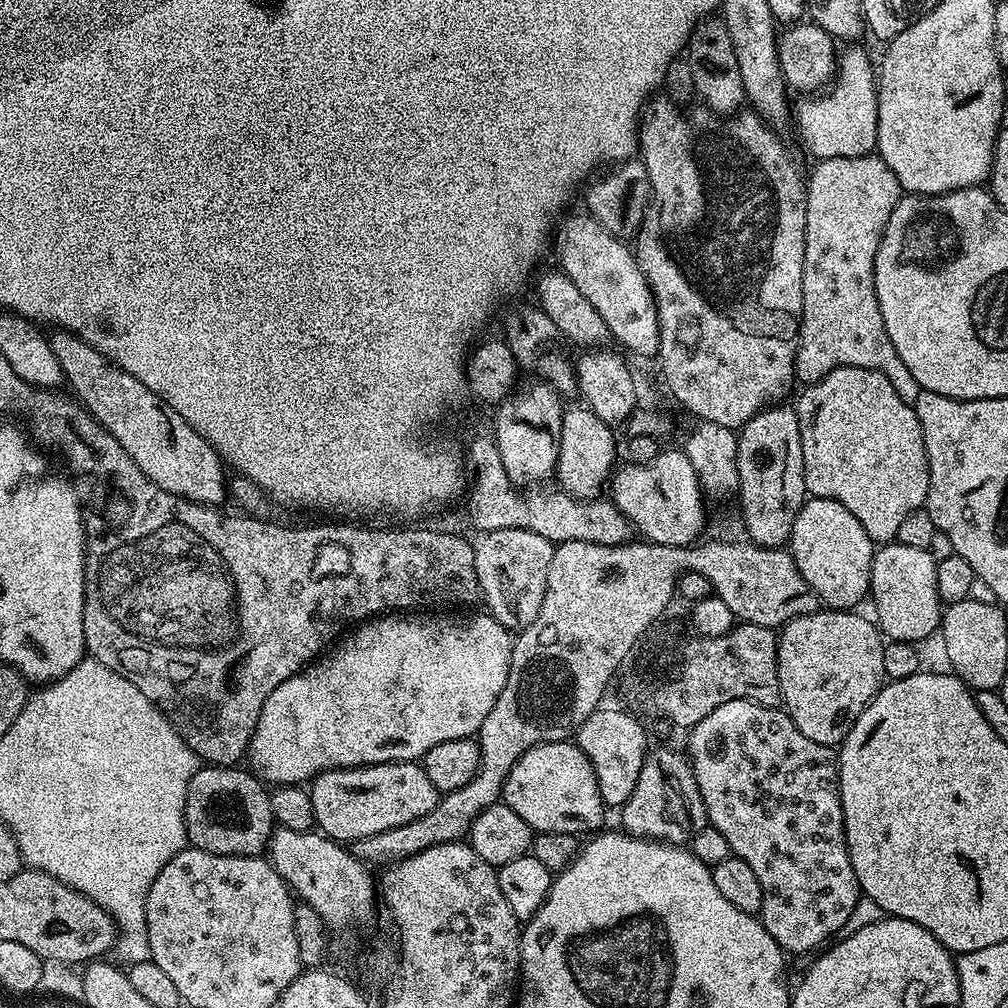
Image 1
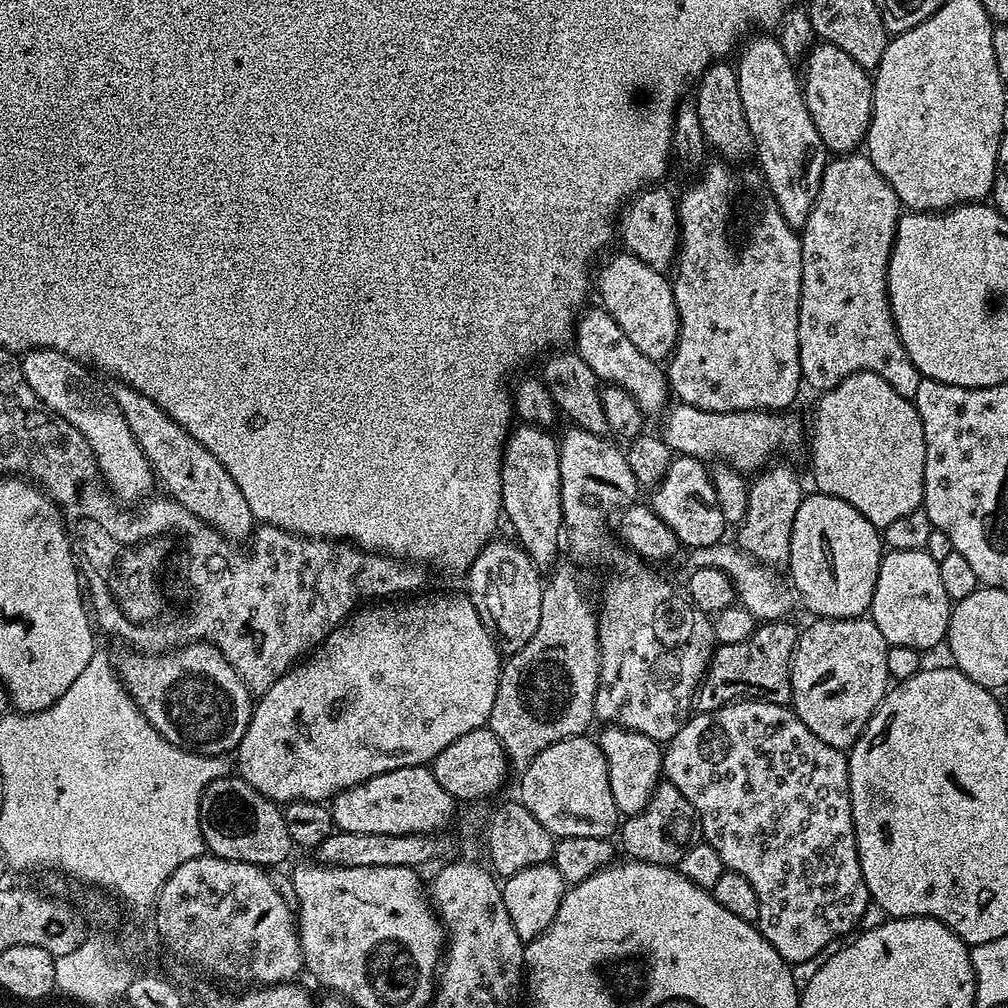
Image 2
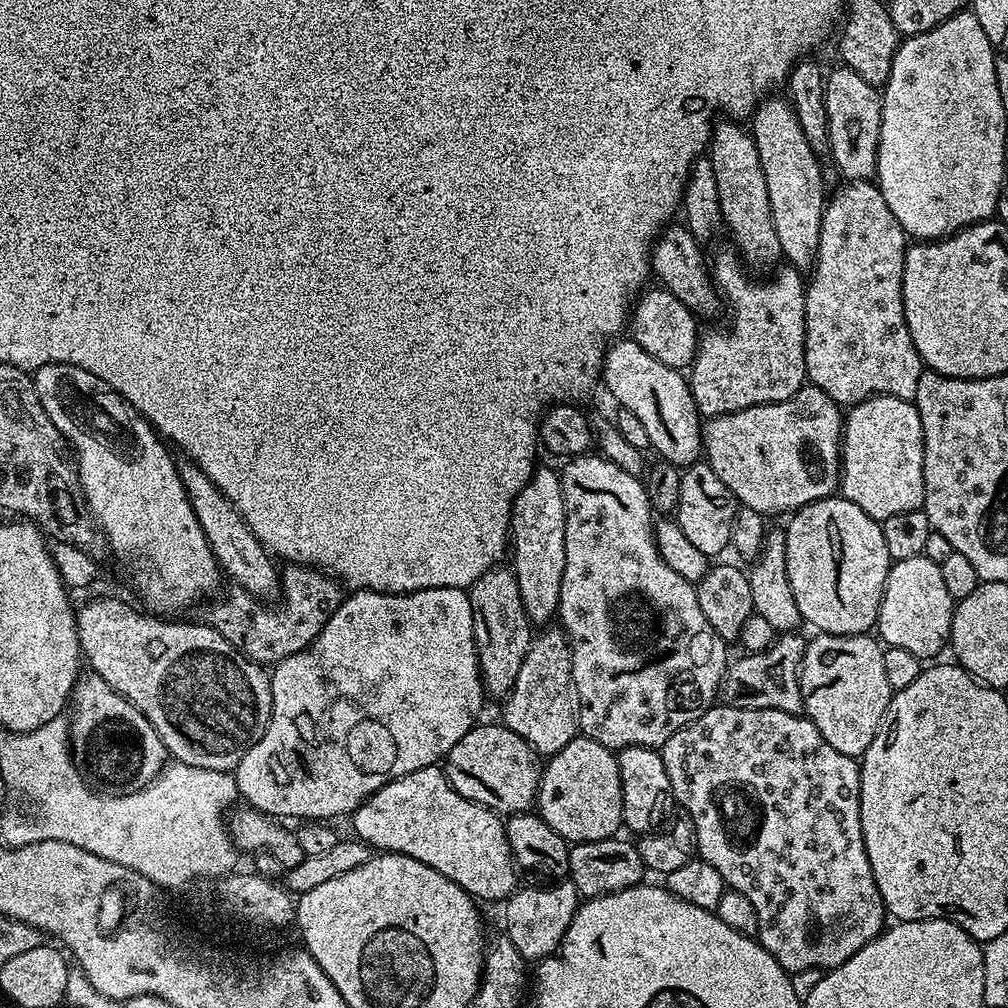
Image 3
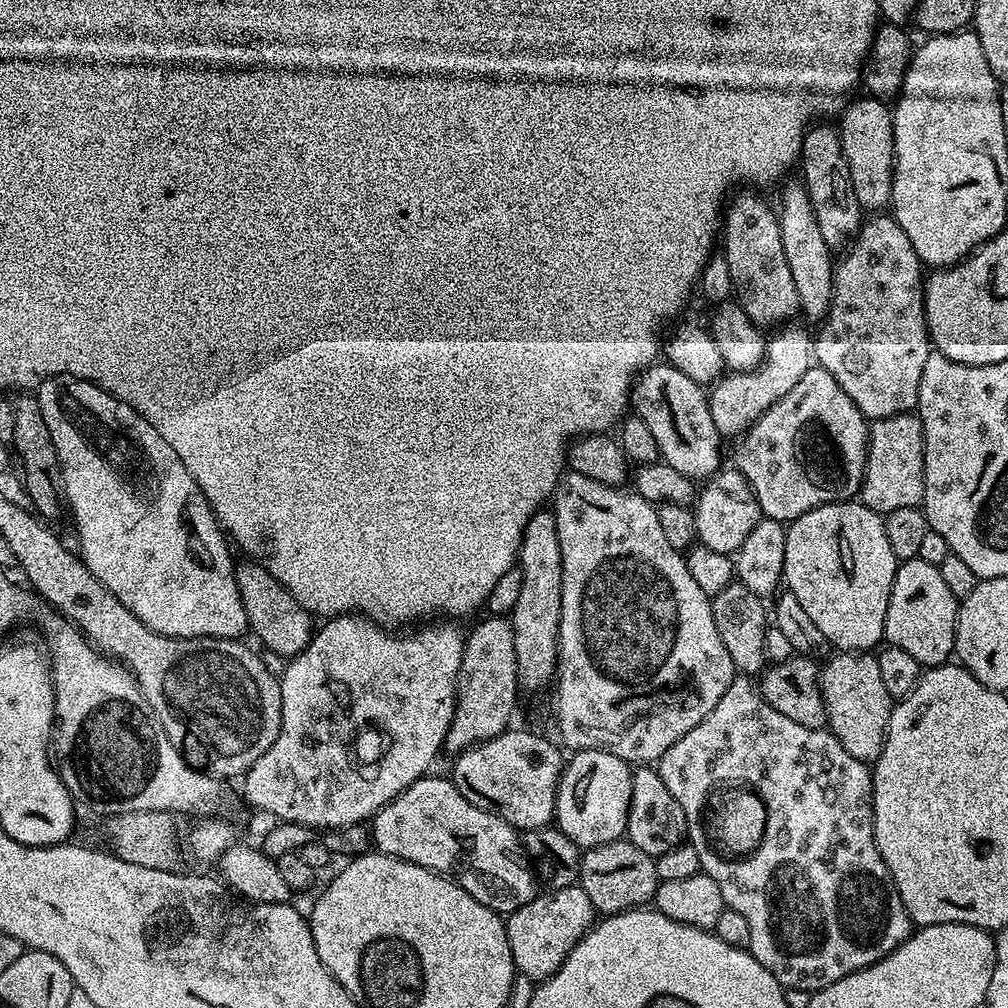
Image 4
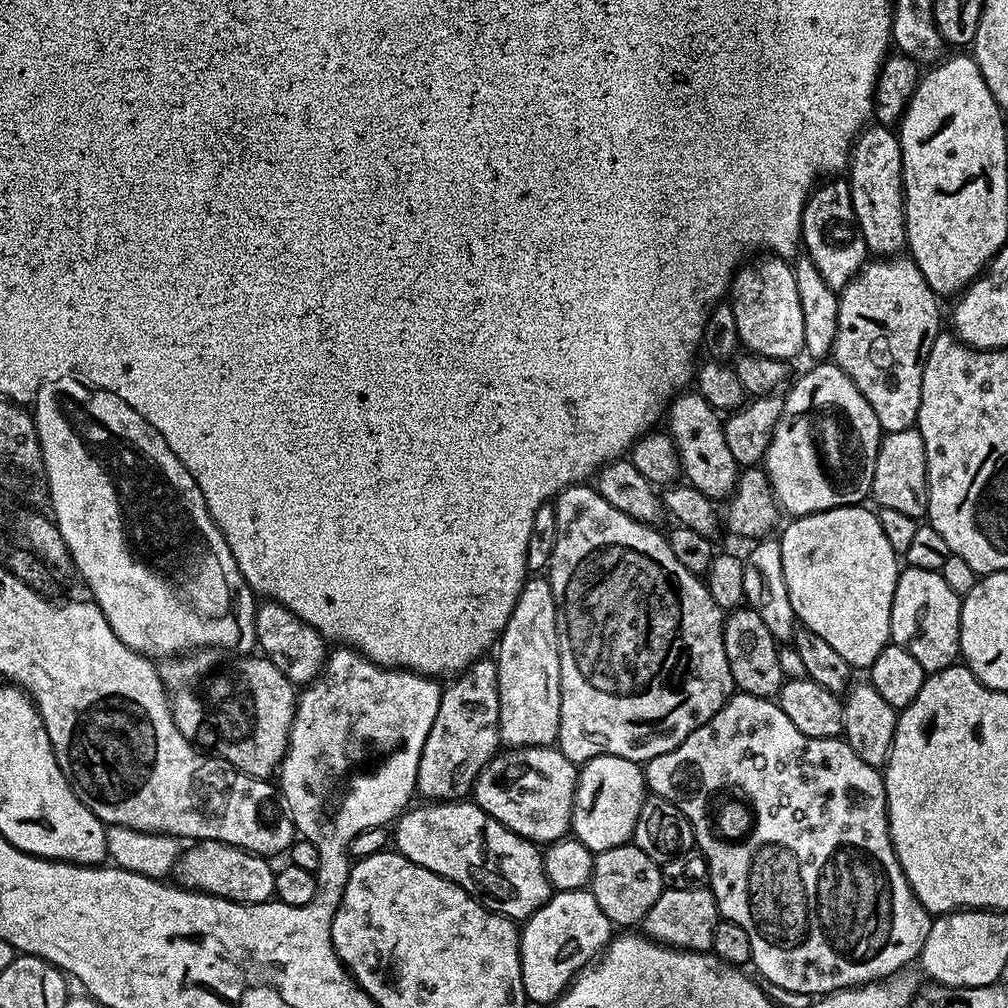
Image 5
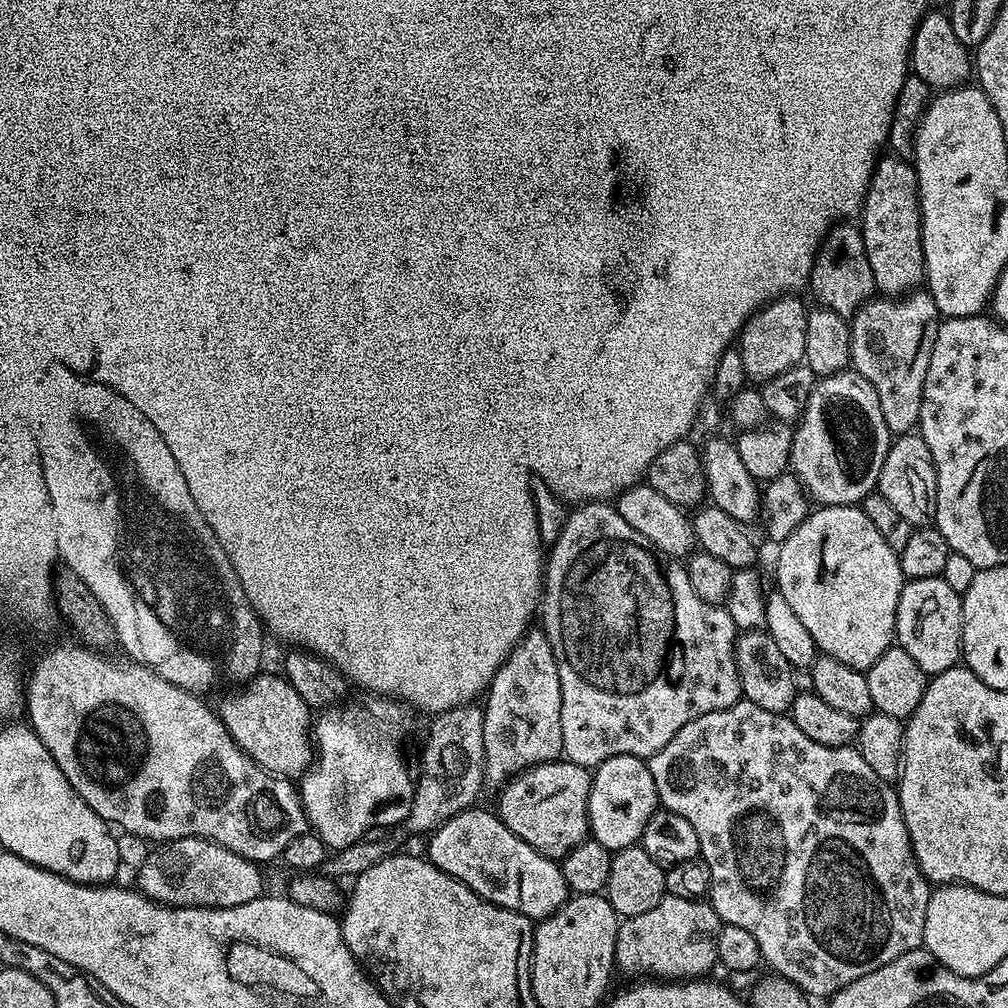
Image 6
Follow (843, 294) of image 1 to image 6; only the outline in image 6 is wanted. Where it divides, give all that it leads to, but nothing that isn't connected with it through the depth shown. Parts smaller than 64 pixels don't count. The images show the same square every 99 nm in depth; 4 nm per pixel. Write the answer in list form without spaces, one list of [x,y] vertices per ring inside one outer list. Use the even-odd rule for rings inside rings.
[[[913,290],[899,298],[873,298],[851,317],[851,367],[862,374],[862,378],[866,378],[874,390],[878,390],[878,402],[882,402],[882,418],[886,418],[886,426],[894,434],[911,433],[919,425],[926,366],[930,366],[930,350],[934,350],[934,338],[938,334],[941,319],[938,306],[927,290]]]

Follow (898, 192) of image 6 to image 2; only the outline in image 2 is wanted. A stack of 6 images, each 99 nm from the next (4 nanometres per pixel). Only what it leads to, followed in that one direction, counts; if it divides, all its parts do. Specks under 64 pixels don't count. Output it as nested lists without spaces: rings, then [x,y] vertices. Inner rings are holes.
[[[827,42],[813,43],[802,67],[804,101],[822,142],[832,154],[852,154],[868,138],[872,121],[872,81],[869,69],[858,66],[846,50]]]

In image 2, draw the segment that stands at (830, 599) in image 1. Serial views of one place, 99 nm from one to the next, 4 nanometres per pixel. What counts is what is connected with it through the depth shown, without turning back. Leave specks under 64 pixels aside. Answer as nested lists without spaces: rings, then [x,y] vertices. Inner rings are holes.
[[[819,494],[805,495],[801,499],[798,506],[798,514],[794,514],[794,534],[790,534],[790,558],[786,565],[787,575],[790,577],[791,587],[794,589],[795,595],[809,608],[816,618],[826,620],[855,620],[863,617],[865,613],[871,609],[872,599],[874,598],[874,586],[878,582],[878,570],[880,569],[880,558],[882,555],[882,536],[875,526],[866,518],[862,518],[862,514],[858,514],[858,510],[854,510],[854,506],[850,506],[846,502],[842,502],[842,498],[834,498],[833,496],[821,496]]]

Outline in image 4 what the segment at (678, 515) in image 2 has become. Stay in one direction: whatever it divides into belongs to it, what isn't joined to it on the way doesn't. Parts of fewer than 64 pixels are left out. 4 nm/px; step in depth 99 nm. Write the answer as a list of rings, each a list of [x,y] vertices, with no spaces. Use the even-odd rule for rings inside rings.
[[[735,466],[721,467],[719,472],[703,481],[695,497],[694,513],[695,539],[718,554],[736,554],[746,540],[746,536],[750,534],[750,530],[754,530],[754,526],[758,526],[762,518],[751,486]]]

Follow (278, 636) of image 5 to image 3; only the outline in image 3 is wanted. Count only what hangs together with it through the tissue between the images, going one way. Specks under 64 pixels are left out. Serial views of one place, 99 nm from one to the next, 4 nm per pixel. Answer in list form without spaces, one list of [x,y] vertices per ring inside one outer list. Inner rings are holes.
[[[181,452],[177,453],[174,459],[179,470],[179,477],[182,478],[182,484],[186,487],[187,497],[190,498],[190,504],[194,508],[194,514],[198,517],[199,525],[202,526],[207,541],[210,542],[211,550],[220,564],[221,571],[224,571],[227,577],[229,575],[237,587],[246,590],[251,596],[255,596],[256,599],[270,600],[272,596],[273,598],[277,597],[282,586],[282,578],[279,567],[276,568],[273,564],[275,561],[271,553],[258,542],[254,532],[243,520],[242,516],[238,514],[237,508],[214,486],[210,478],[207,478],[205,472],[196,463]]]

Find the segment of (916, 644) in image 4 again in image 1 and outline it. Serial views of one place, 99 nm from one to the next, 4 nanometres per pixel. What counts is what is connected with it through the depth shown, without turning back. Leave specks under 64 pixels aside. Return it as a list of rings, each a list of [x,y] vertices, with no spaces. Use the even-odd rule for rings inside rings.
[[[889,542],[872,553],[870,600],[876,603],[875,623],[889,641],[919,642],[939,629],[942,601],[938,594],[936,561],[926,548]]]

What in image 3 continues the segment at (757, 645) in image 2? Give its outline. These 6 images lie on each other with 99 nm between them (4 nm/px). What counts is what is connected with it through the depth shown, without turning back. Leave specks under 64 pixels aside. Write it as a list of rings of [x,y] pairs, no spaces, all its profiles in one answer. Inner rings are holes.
[[[799,631],[786,632],[775,637],[775,640],[768,648],[762,650],[761,652],[749,652],[747,654],[741,654],[736,660],[733,659],[729,663],[728,669],[724,672],[724,680],[720,684],[720,694],[719,699],[725,704],[733,704],[736,708],[757,708],[758,710],[782,710],[786,714],[794,714],[795,716],[801,715],[804,711],[804,703],[802,702],[802,690],[800,689],[800,663],[804,661],[804,650],[806,647],[805,637],[800,637],[801,633]]]

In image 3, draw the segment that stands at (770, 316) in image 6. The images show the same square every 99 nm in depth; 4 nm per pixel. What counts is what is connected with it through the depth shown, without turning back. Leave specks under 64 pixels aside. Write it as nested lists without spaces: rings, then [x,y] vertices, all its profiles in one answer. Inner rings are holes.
[[[730,118],[717,121],[713,125],[708,147],[708,157],[718,186],[723,225],[729,228],[736,244],[735,249],[747,263],[775,265],[781,259],[781,247],[770,214],[765,171],[762,170],[751,133],[737,124],[737,121]]]

